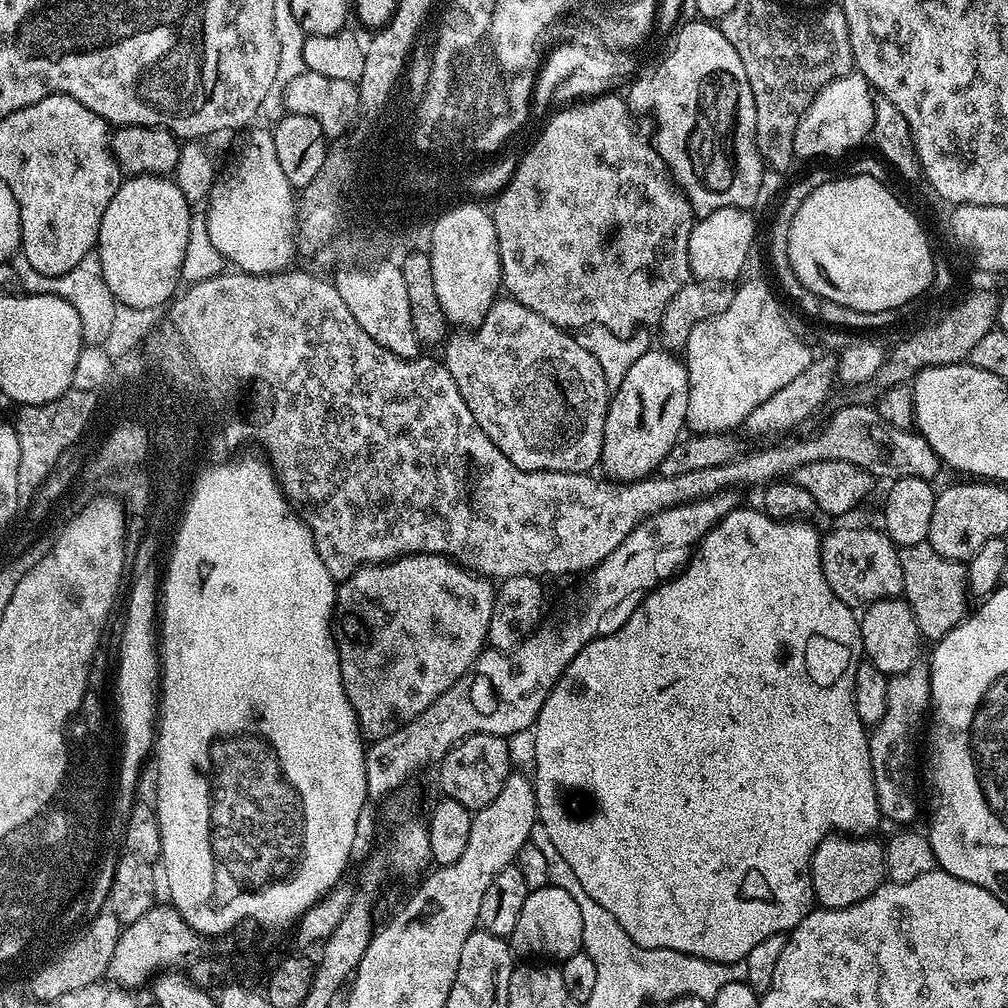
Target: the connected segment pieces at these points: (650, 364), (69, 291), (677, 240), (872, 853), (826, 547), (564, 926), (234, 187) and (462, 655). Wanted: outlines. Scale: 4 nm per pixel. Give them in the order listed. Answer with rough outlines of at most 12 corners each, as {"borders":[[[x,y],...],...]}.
{"borders":[[[649,350],[611,393],[600,464],[651,477],[688,419],[688,369]],[[95,251],[74,270],[47,276],[22,254],[10,263],[25,293],[78,310],[81,337],[107,342],[118,301]],[[620,94],[564,106],[490,211],[506,292],[655,325],[692,203]],[[829,834],[812,855],[820,908],[849,908],[886,880],[883,843]],[[883,530],[820,541],[830,590],[853,610],[904,595],[900,548]],[[549,884],[529,891],[508,941],[562,962],[583,947],[581,908]],[[255,128],[206,201],[210,242],[241,273],[290,250],[294,190]],[[420,552],[336,590],[360,731],[416,720],[485,651],[494,588]]]}

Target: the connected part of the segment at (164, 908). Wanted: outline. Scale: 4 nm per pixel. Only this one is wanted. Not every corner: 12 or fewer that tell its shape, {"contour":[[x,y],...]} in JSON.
{"contour":[[160,902],[121,931],[108,972],[136,990],[209,955],[205,937]]}

